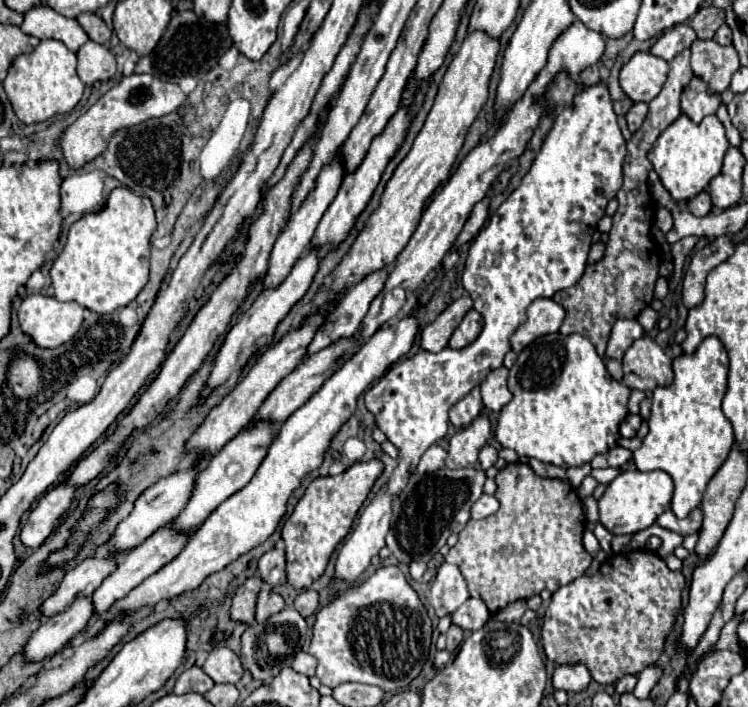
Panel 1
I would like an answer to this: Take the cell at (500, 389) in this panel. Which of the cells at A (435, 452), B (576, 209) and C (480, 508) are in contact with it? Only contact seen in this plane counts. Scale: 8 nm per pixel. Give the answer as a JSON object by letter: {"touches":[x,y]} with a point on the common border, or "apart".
{"A":"apart","B":{"touches":[488,373]},"C":"apart"}

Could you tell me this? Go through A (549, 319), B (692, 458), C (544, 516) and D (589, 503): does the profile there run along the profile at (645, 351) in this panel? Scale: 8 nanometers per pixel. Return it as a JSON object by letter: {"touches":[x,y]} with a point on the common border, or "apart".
{"A":"apart","B":{"touches":[670,381]},"C":"apart","D":"apart"}

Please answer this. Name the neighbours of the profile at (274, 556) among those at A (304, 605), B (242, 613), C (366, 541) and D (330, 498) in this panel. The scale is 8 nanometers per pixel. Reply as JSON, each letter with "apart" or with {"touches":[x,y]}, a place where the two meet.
{"A":"apart","B":{"touches":[260,578]},"C":"apart","D":{"touches":[286,563]}}

